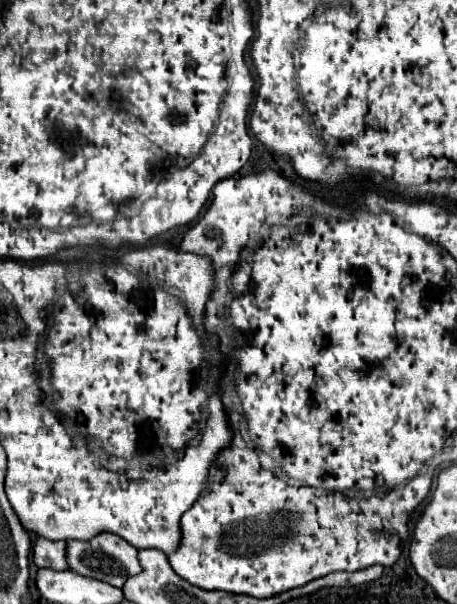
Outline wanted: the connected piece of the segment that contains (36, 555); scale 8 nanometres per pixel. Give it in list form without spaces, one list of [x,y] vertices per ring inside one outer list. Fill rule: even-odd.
[[[36,538],[34,548],[32,548],[32,560],[38,568],[52,568],[52,570],[66,570],[66,542],[58,540],[44,540]]]

